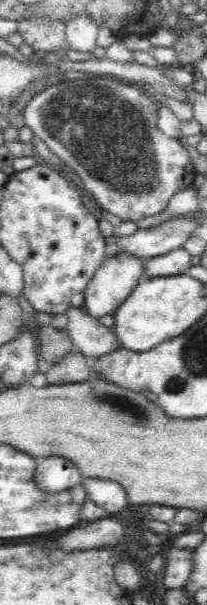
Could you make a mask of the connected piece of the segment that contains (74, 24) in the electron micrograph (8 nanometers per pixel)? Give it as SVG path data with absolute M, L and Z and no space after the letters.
M77 16L65 21L66 49L92 53L97 45L100 26L88 16Z

